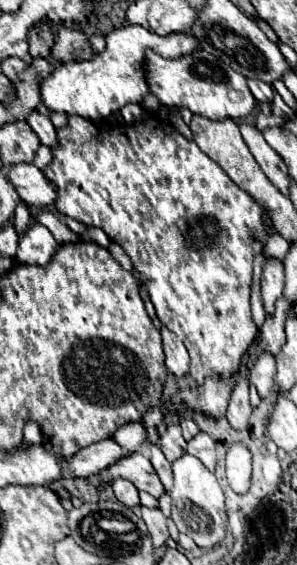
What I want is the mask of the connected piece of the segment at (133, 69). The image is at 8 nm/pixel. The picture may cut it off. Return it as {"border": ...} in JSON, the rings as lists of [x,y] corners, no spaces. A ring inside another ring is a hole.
{"border":[[[136,25],[116,27],[106,33],[104,53],[98,53],[92,61],[64,63],[48,79],[42,81],[40,85],[42,105],[50,113],[78,115],[86,121],[98,123],[118,113],[128,103],[140,103],[142,97],[148,95],[148,85],[144,81],[144,71],[142,71],[146,49],[154,49],[156,53],[182,51],[184,55],[188,55],[196,45],[198,43],[190,33],[170,33],[166,37],[158,37]]]}

